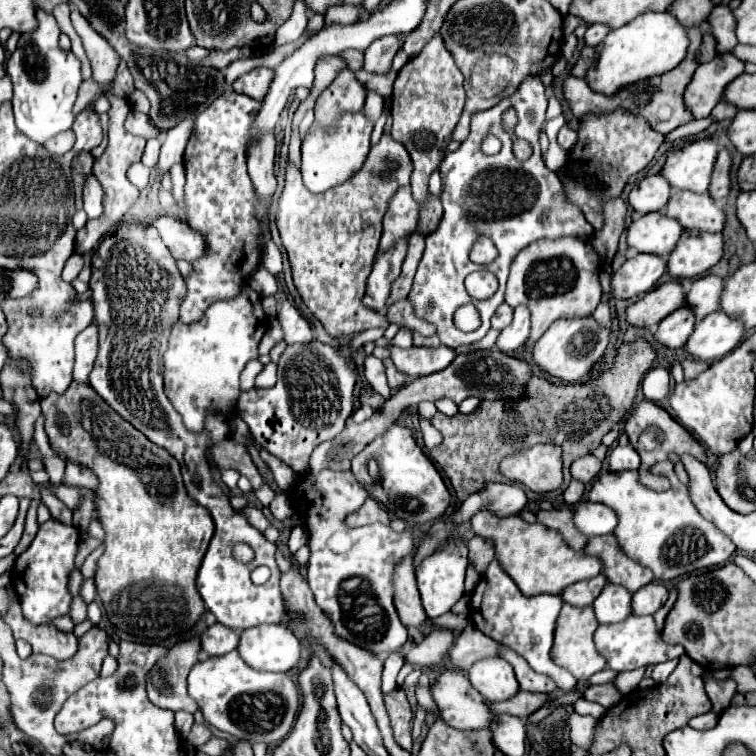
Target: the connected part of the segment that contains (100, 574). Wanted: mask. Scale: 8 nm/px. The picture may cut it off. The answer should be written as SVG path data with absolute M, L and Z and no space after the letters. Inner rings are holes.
M71 382L63 394L43 396L41 408L51 448L65 460L87 468L99 480L99 486L93 490L93 514L105 530L105 552L97 560L95 586L109 620L137 640L163 640L173 636L183 638L205 612L203 600L195 590L195 574L201 566L209 540L213 538L213 518L209 510L185 494L187 490L181 480L179 462L167 450L147 440L145 434L135 430L115 410L111 410L111 406L107 406L107 402L91 388L89 382ZM141 582L145 582L143 588L127 590Z

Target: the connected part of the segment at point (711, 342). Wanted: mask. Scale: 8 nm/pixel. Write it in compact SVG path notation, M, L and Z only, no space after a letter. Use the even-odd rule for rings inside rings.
M721 310L711 312L695 324L691 338L685 342L685 352L697 360L713 362L727 356L743 340L743 326Z

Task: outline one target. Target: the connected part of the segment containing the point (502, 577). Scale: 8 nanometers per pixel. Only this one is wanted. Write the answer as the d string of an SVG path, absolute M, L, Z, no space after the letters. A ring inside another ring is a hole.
M493 560L489 564L487 572L483 574L483 578L479 582L477 592L481 592L481 604L477 608L471 608L473 624L485 636L497 640L499 644L503 644L503 646L515 650L519 656L523 656L535 672L553 678L559 690L573 692L577 688L577 680L567 670L557 666L549 656L551 644L553 644L555 620L559 616L563 600L555 594L539 594L539 596L531 596L531 598L523 596L517 590L515 582L501 570L497 560Z

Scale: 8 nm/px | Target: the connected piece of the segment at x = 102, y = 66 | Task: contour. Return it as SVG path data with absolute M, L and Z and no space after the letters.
M79 10L71 12L71 24L77 30L77 34L81 36L85 52L91 60L93 80L107 90L111 86L111 82L115 80L115 72L117 72L117 66L121 60L119 54L113 50L111 44L107 44L107 40L101 34L97 34L91 28L87 18L83 18Z

